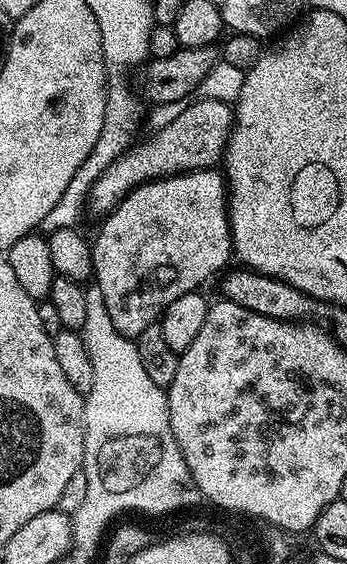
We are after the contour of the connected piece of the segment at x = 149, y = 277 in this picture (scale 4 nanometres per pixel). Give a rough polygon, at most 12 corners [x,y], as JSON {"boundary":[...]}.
{"boundary":[[218,168],[146,181],[91,241],[139,337],[233,261]]}

